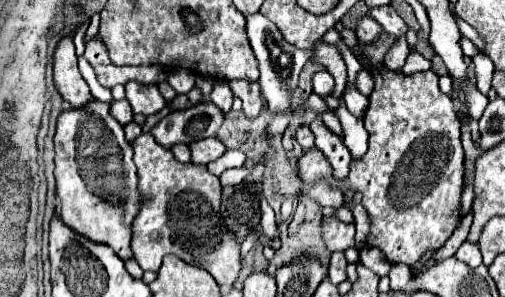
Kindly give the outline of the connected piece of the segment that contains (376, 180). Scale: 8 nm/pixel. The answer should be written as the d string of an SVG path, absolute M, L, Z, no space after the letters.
M381 33L371 43L359 41L359 61L371 73L375 87L369 95L369 107L365 111L363 123L369 131L369 149L365 157L353 159L349 165L347 179L337 179L333 175L333 167L323 155L321 149L309 149L299 161L299 177L305 185L317 185L319 181L327 181L333 189L359 191L363 195L363 207L369 215L371 229L367 235L367 245L383 251L389 263L405 263L413 265L419 257L429 249L439 249L455 231L457 219L461 217L461 191L463 191L463 147L461 147L461 123L455 117L455 109L451 97L439 91L437 75L433 71L421 71L413 75L403 75L401 71L393 71L385 65L385 55L395 43L395 37L389 33Z

